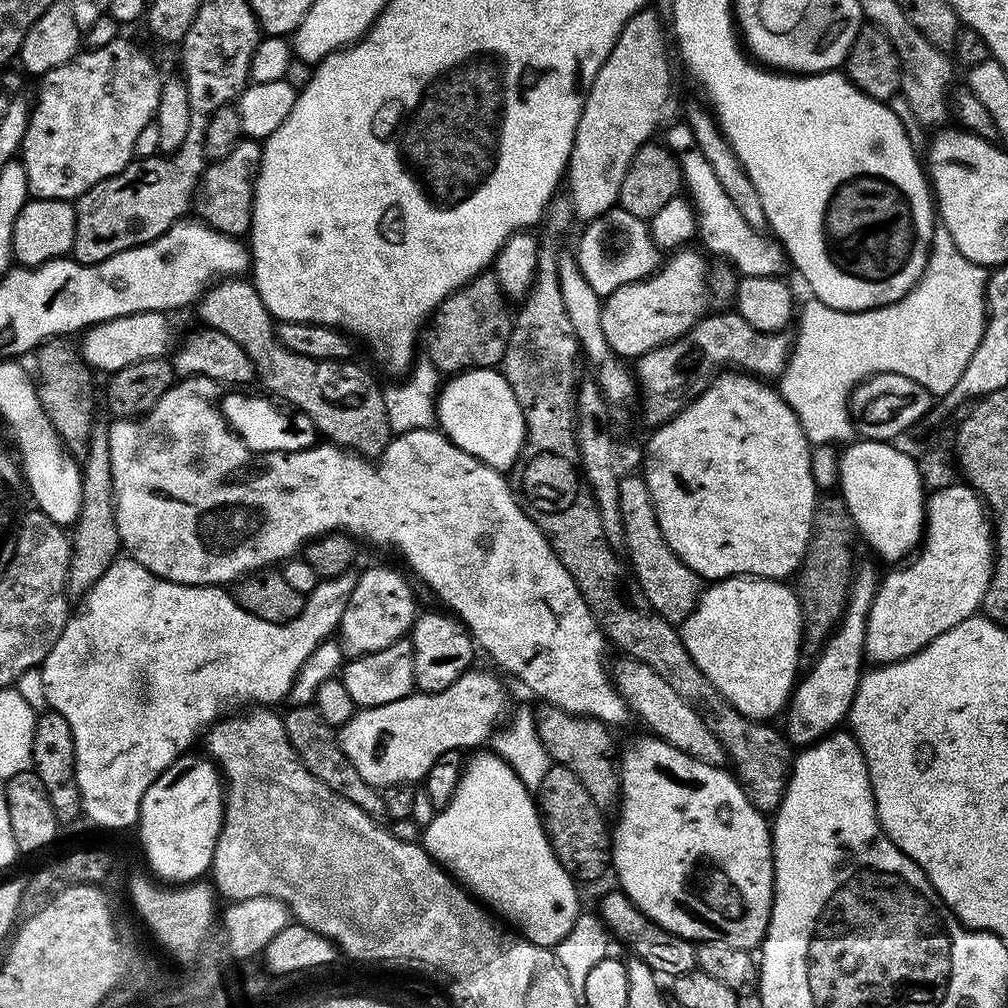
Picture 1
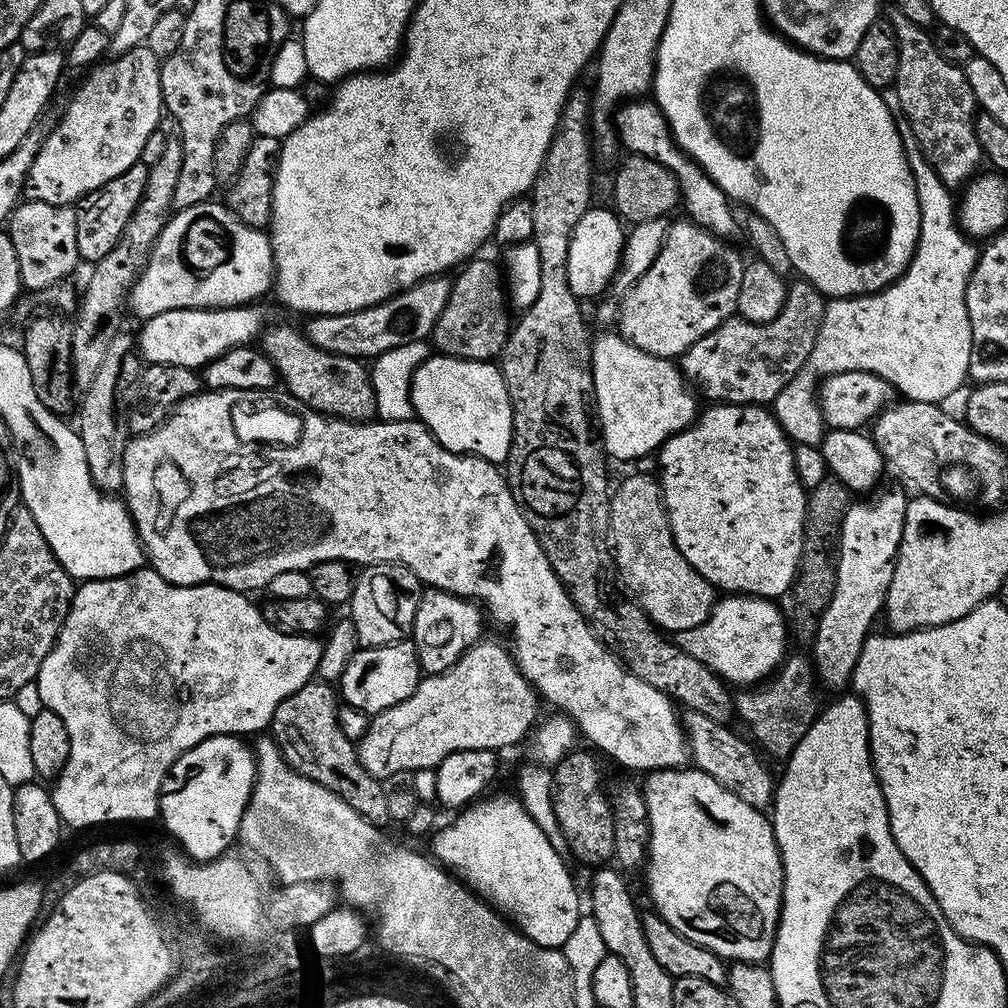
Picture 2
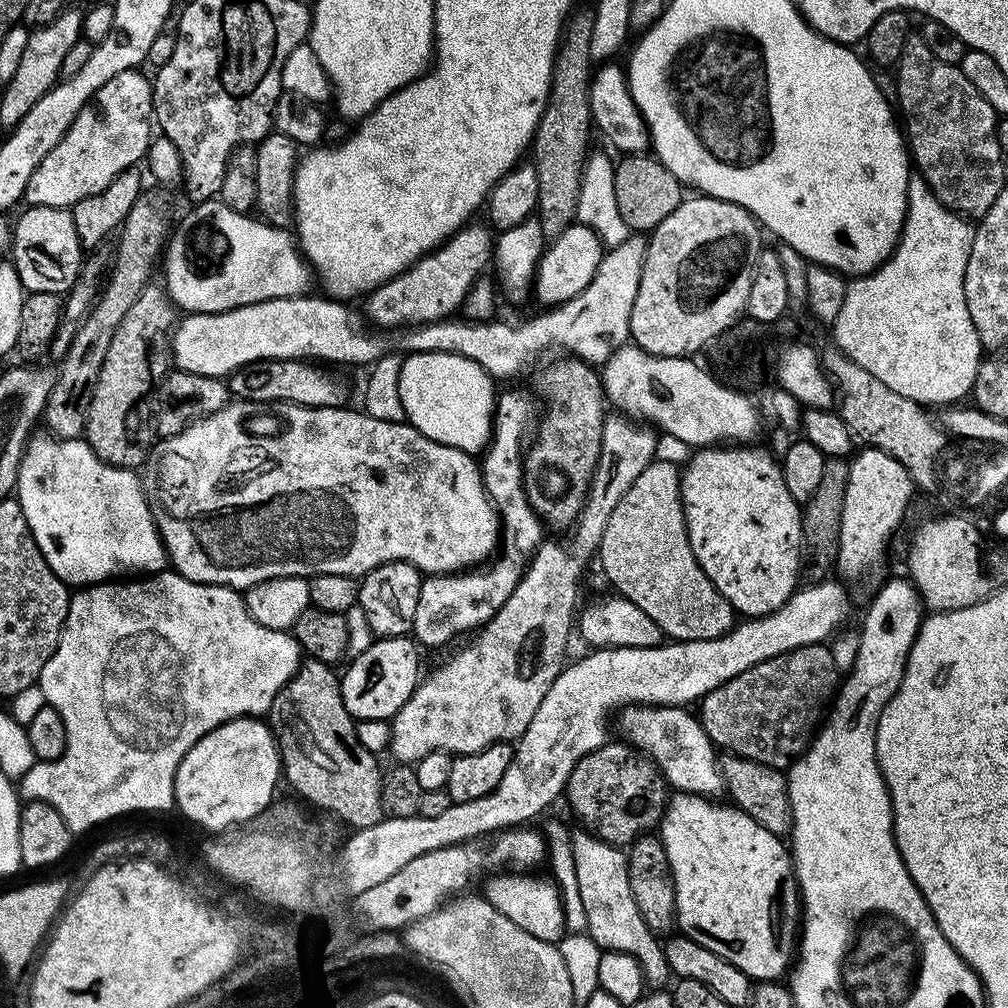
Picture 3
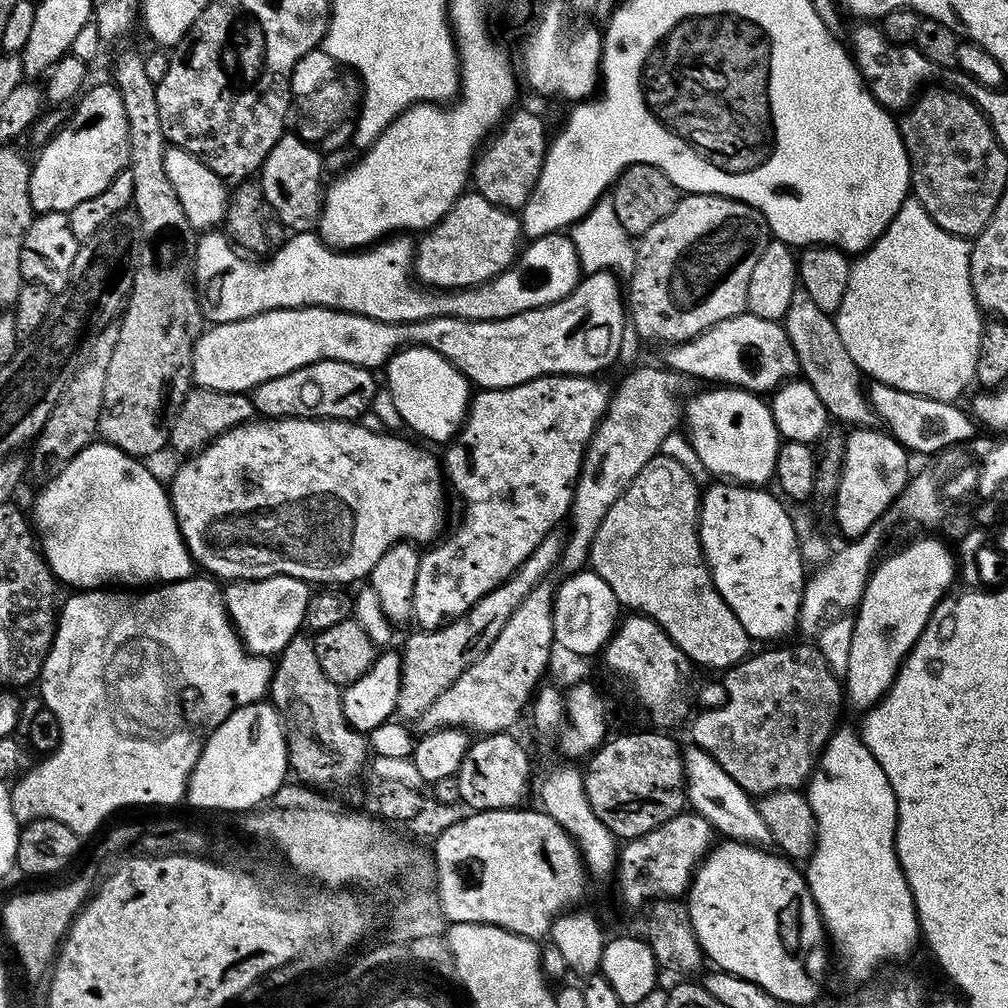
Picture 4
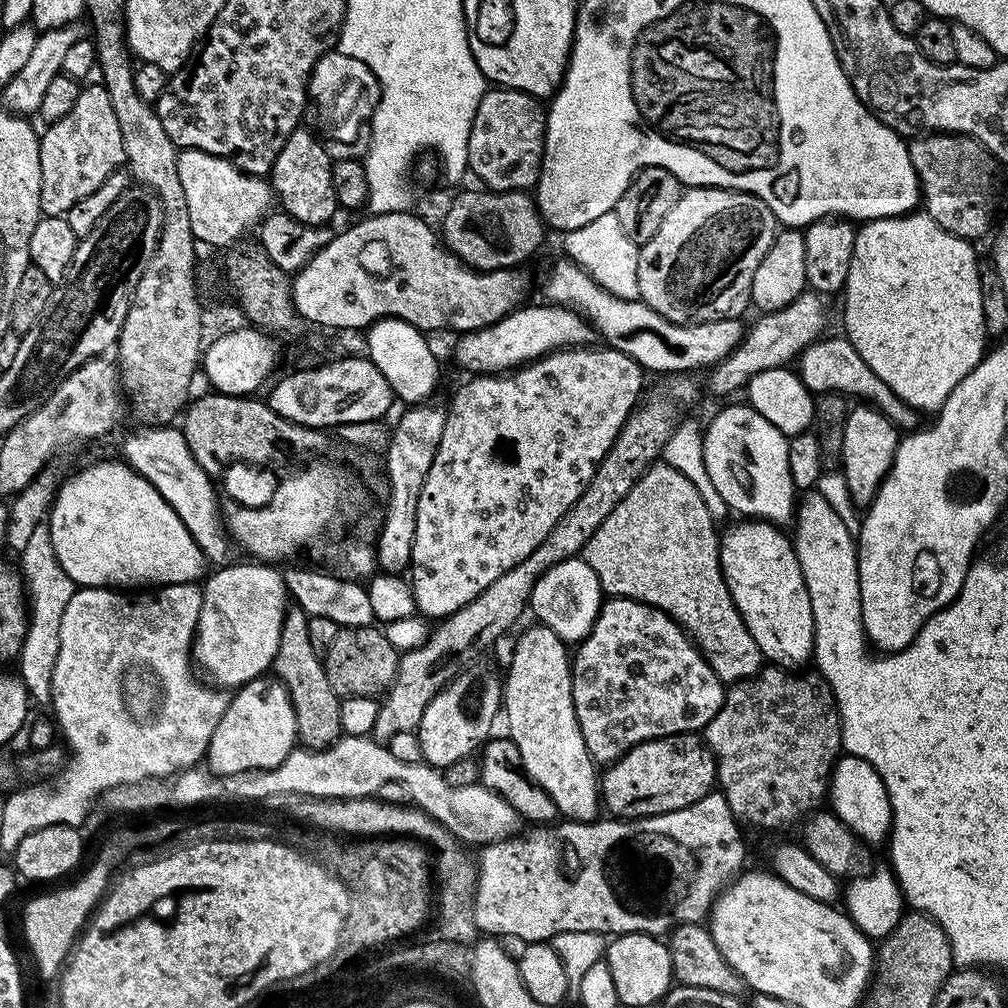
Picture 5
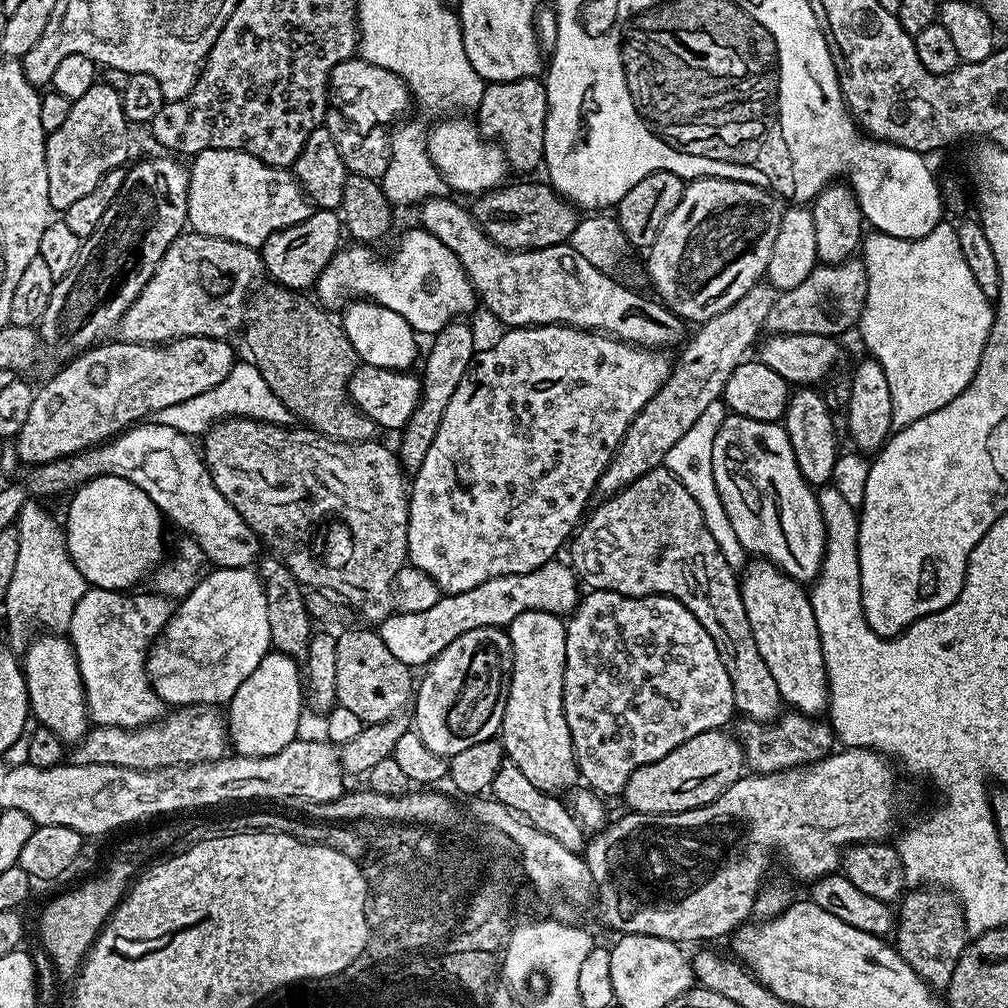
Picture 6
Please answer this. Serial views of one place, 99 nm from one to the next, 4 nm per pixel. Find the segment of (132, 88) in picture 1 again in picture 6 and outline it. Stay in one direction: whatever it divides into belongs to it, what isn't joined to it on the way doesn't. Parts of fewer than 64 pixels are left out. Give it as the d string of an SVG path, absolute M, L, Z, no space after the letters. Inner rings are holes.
M97 82L82 94L82 98L72 101L70 115L66 117L66 122L58 126L58 130L47 133L44 145L46 146L46 178L50 178L50 206L57 213L63 214L65 210L78 202L78 198L90 194L98 182L110 170L121 167L128 156L128 131L130 125L124 118L120 93L108 84Z

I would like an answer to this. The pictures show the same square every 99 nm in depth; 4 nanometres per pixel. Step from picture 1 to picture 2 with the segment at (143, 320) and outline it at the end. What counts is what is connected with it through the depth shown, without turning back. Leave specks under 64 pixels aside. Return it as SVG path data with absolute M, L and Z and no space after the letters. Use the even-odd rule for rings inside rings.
M256 306L238 308L183 308L166 310L143 321L138 332L138 352L150 364L186 366L197 370L226 354L231 348L251 345L261 335L266 319Z

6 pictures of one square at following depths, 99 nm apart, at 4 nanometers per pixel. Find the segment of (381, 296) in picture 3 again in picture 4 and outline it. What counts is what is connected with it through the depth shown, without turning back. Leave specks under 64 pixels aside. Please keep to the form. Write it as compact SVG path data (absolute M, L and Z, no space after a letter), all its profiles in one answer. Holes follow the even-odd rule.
M475 190L465 191L440 221L415 241L415 279L437 290L472 288L476 284L485 284L516 263L522 248L520 240L520 217L515 211L494 206L494 202L486 202L486 198L482 198Z

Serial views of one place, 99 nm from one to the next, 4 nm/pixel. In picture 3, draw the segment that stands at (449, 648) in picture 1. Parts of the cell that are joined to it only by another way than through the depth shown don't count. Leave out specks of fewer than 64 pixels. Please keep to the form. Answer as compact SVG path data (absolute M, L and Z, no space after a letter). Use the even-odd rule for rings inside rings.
M503 391L499 393L492 418L492 438L482 453L484 462L482 460L479 467L480 477L484 480L484 488L488 492L488 499L500 517L502 551L495 559L483 566L463 572L428 574L421 579L418 610L414 610L411 630L417 645L425 649L426 647L440 648L443 644L450 643L455 636L462 635L463 632L471 633L473 630L483 628L504 605L506 598L514 594L518 582L524 577L526 558L531 557L532 553L540 547L542 521L530 506L524 493L522 453L525 451L526 444L525 441L520 441L527 432L529 435L533 424L532 404L528 401L526 393Z

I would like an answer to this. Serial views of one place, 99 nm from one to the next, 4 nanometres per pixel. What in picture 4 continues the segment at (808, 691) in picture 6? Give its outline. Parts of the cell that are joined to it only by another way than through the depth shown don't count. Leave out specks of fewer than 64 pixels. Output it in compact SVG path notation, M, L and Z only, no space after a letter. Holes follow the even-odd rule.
M735 482L712 483L716 484L708 489L705 487L700 497L700 545L714 586L718 594L722 594L726 606L734 610L734 618L742 622L742 630L746 630L749 638L768 640L764 642L783 641L780 639L793 634L797 627L806 581L806 561L801 556L801 537L792 521L793 513L784 509L785 501L775 491L767 492L767 487Z

